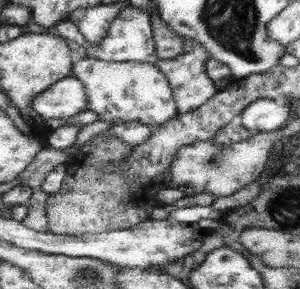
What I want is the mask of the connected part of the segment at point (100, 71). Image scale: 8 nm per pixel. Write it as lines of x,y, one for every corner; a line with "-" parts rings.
86,57
75,59
73,74
87,87
89,109
99,114
99,120
113,124
139,121
151,125
151,128
155,130
155,125
161,126
180,113
170,80
168,76
165,76
165,72
159,70
157,66
141,62
113,63

